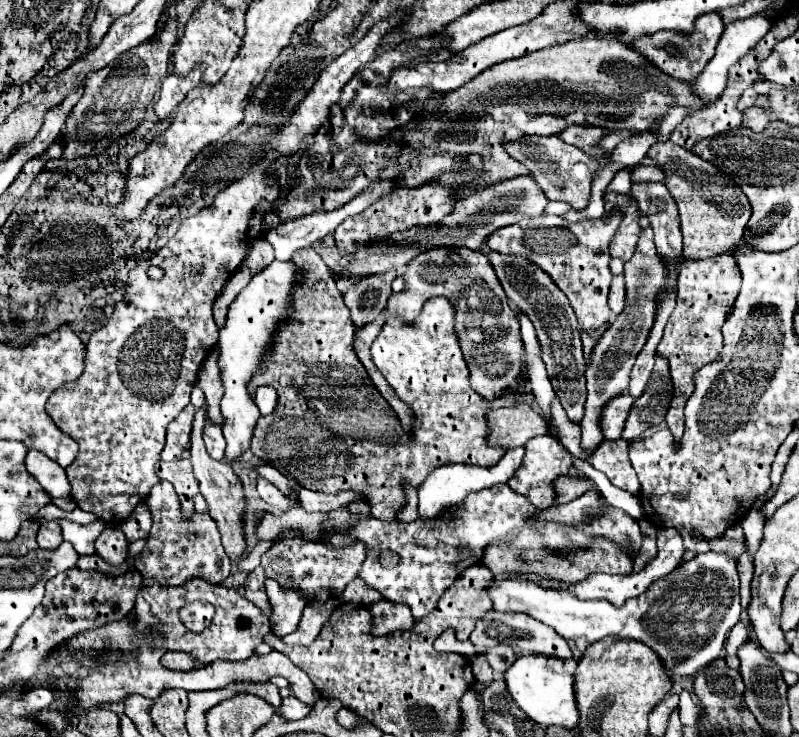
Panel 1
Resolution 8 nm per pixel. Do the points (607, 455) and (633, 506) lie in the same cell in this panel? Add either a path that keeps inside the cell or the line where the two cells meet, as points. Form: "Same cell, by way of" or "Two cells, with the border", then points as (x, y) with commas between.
Two cells, with the border (585, 458), (592, 467), (604, 473), (610, 479), (612, 485), (638, 496)

